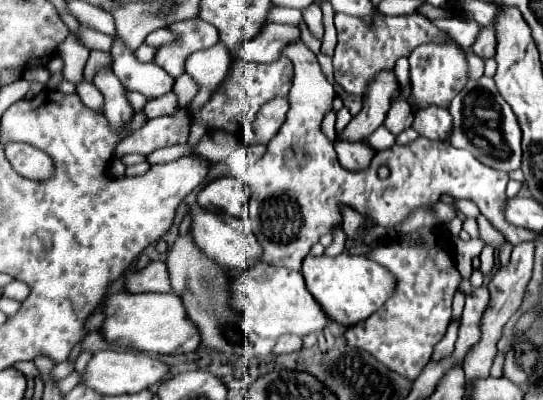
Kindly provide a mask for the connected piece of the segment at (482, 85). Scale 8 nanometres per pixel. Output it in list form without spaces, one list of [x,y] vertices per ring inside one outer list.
[[[481,76],[479,80],[467,82],[467,86],[453,98],[449,112],[455,124],[449,142],[455,148],[469,150],[479,162],[501,172],[513,172],[521,168],[521,128],[511,112],[511,106],[497,92],[493,78]]]

